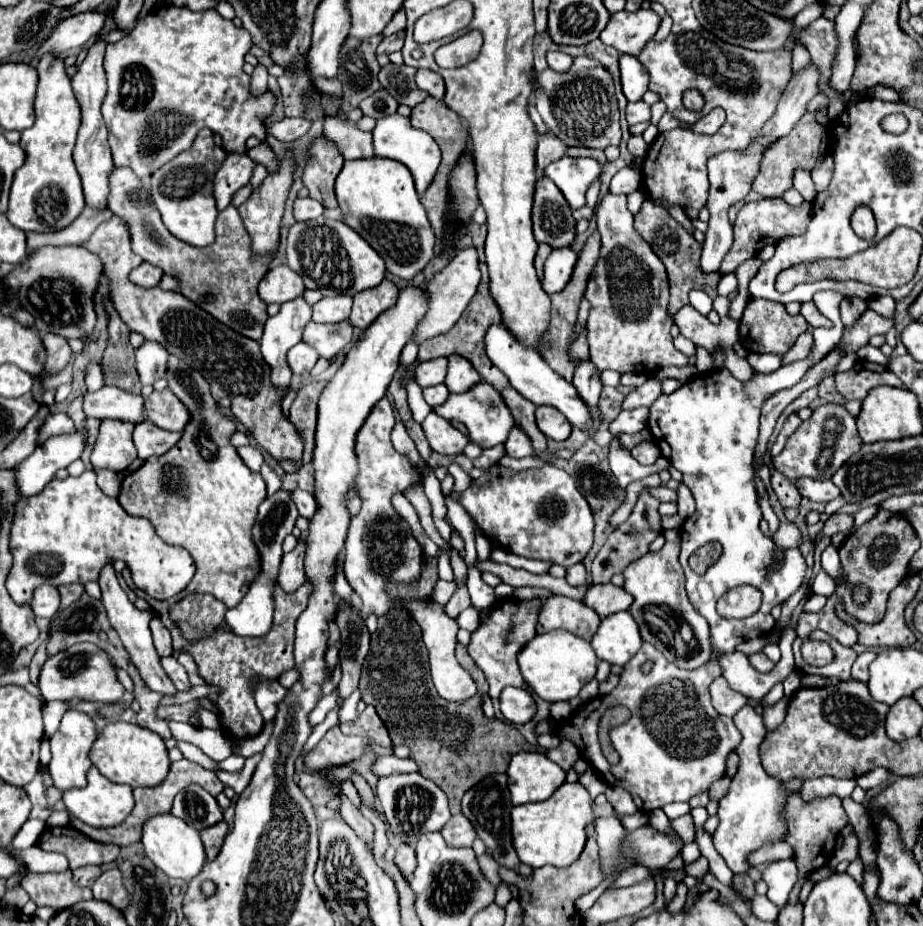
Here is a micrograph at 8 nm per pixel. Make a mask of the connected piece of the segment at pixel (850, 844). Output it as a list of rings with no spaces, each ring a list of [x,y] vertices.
[[[855,833],[848,835],[841,848],[837,849],[833,858],[830,860],[828,867],[834,872],[836,866],[842,860],[853,861],[857,858],[859,851],[859,840]]]

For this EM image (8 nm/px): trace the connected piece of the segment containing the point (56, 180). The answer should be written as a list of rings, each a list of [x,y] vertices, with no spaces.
[[[44,55],[36,65],[40,83],[36,95],[36,123],[22,131],[20,147],[26,153],[24,165],[16,171],[6,217],[22,231],[54,233],[52,229],[66,229],[78,213],[86,207],[82,183],[72,161],[72,149],[80,127],[80,105],[72,93],[70,77],[66,75],[60,57]]]

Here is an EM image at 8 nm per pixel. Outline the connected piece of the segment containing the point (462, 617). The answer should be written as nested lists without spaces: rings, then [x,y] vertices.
[[[470,606],[456,618],[456,622],[460,628],[472,633],[479,625],[479,615],[480,612]]]

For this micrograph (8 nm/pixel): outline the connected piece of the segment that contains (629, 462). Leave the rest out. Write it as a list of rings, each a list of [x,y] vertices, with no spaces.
[[[614,435],[612,443],[610,443],[610,451],[608,451],[608,461],[610,461],[610,469],[618,481],[618,487],[626,491],[626,487],[636,481],[636,479],[642,479],[650,473],[658,473],[662,469],[668,469],[670,467],[670,461],[666,457],[660,457],[654,465],[640,465],[634,457],[632,457],[630,451],[622,447],[620,443],[620,435]]]

